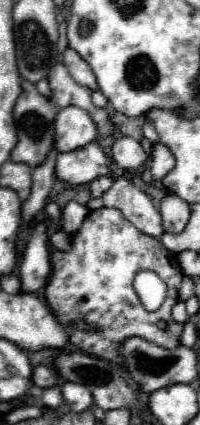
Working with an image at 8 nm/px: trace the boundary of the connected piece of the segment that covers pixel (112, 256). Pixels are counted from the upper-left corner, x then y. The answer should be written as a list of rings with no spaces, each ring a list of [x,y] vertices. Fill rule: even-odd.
[[[98,208],[88,214],[78,234],[72,236],[72,250],[56,250],[52,254],[52,276],[44,294],[52,312],[62,324],[86,320],[100,332],[100,338],[70,338],[78,350],[122,364],[120,342],[128,336],[140,336],[164,348],[176,348],[180,344],[182,324],[176,324],[170,318],[170,310],[178,302],[182,278],[184,274],[176,254],[168,252],[158,238],[136,230],[116,208]],[[142,270],[156,272],[168,286],[168,296],[156,312],[148,312],[134,292],[134,276]],[[158,320],[166,322],[164,330],[156,326]]]

